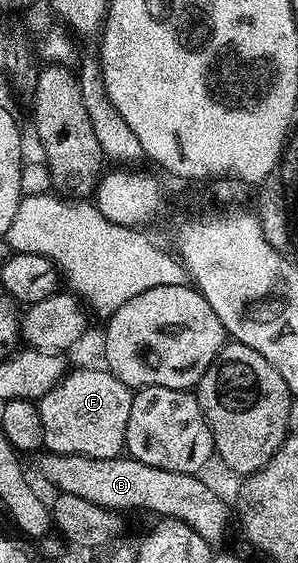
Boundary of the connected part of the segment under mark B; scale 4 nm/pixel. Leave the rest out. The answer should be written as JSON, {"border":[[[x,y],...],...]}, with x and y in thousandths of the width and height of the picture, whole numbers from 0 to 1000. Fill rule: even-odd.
{"border":[[[144,803],[128,808],[131,813],[131,842],[171,863],[188,863],[185,870],[195,876],[245,876],[248,881],[265,881],[282,888],[299,888],[312,895],[339,897],[352,904],[372,904],[403,909],[430,909],[426,906],[510,906],[513,911],[534,913],[520,917],[544,917],[547,920],[587,920],[601,927],[634,931],[634,938],[648,938],[648,945],[661,945],[661,952],[674,952],[674,959],[711,966],[732,966],[762,948],[762,933],[782,927],[782,913],[762,908],[762,892],[721,870],[705,870],[688,858],[678,856],[678,847],[651,842],[611,842],[607,838],[567,838],[554,831],[513,831],[500,824],[473,824],[460,815],[436,810],[403,810],[393,813],[356,813],[352,817],[326,817],[299,810],[245,810],[242,806],[174,806],[168,803]]]}

